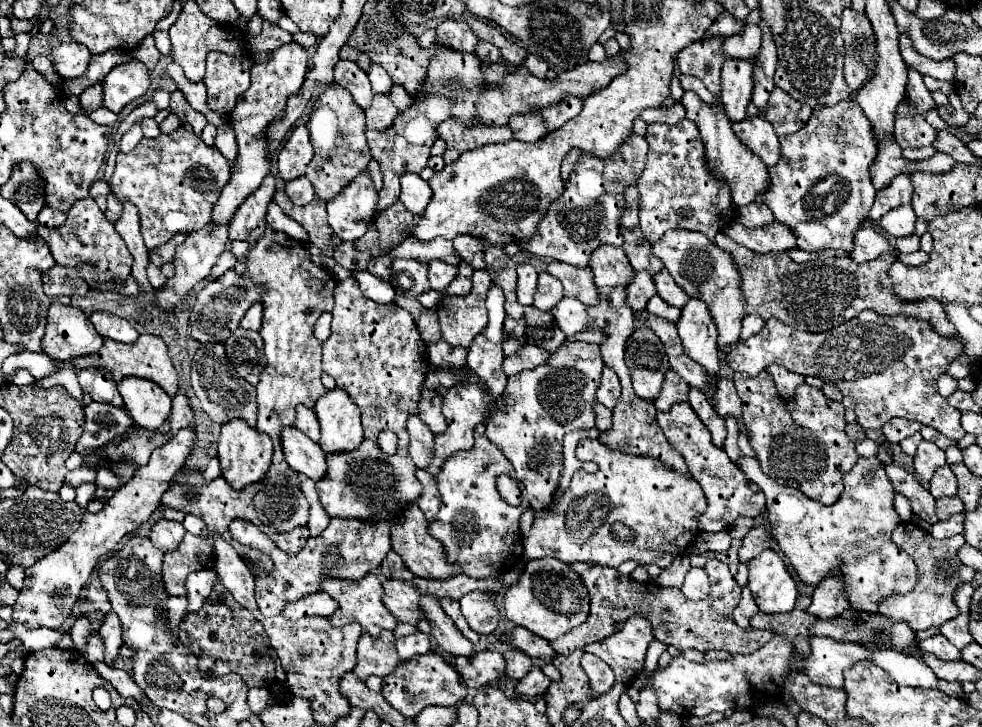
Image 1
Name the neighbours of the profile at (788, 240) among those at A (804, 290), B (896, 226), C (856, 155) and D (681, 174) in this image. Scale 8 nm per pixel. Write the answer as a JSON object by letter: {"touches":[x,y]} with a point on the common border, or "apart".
{"A":{"touches":[749,248]},"B":"apart","C":{"touches":[790,229]},"D":{"touches":[727,225]}}

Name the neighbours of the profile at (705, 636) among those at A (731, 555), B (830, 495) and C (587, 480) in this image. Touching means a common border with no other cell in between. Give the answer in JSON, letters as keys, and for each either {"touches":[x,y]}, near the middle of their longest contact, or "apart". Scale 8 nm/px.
{"A":{"touches":[724,563]},"B":"apart","C":{"touches":[605,566]}}

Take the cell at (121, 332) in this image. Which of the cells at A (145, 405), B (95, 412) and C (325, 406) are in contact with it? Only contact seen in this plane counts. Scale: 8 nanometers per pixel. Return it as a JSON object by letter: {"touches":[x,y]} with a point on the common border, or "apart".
{"A":"apart","B":"apart","C":"apart"}

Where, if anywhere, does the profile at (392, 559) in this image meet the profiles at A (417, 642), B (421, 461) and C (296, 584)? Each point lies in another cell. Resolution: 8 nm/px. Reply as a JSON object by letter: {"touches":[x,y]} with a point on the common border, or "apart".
{"A":"apart","B":"apart","C":{"touches":[384,558]}}

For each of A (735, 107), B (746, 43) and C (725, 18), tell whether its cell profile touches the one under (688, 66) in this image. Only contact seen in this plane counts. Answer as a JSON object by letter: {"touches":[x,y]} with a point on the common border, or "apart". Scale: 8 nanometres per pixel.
{"A":{"touches":[720,78]},"B":{"touches":[723,49]},"C":{"touches":[714,36]}}

